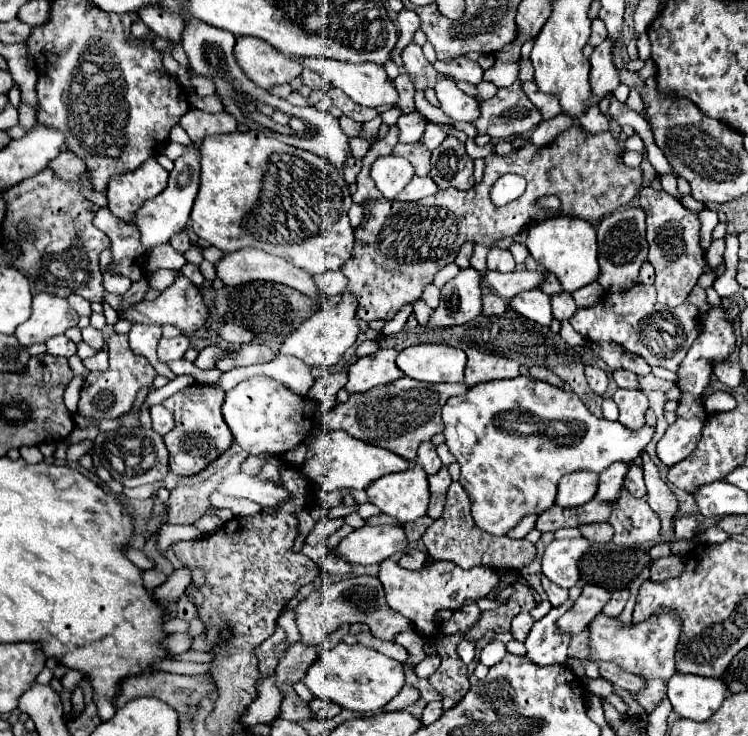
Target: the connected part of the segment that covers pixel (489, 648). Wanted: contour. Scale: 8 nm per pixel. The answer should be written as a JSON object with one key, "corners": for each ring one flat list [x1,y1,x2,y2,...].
{"corners":[[489,643,489,645,485,645,485,647,481,649,479,661,481,661,483,665,491,667,491,665,499,663,505,655,507,655,507,651,505,651,505,645,503,645,503,643]]}

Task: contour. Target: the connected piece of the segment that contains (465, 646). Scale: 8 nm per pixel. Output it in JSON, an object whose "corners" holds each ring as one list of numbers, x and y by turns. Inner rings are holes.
{"corners":[[463,639,459,645,457,645,457,655,461,657,461,661,463,663,471,663,473,659,475,659,475,643,471,643,471,641,467,641,467,639]]}

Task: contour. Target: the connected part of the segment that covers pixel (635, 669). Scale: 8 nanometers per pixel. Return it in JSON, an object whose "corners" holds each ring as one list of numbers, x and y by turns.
{"corners":[[663,611,657,617,641,625,619,625,615,617,607,617,599,613,589,625,591,631,591,659,603,659,619,665,621,669,641,675,647,679,647,689,639,695,633,695,647,713,651,713,659,701,667,695,667,679,675,673,675,649,681,633,681,619,673,611]]}

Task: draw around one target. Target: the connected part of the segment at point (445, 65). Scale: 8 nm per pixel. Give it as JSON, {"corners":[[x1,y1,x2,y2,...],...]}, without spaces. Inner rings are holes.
{"corners":[[463,55,461,57,455,57,453,61,435,61,433,63,435,71,445,75,445,77,451,77,455,81,467,81,467,83,481,83,483,79,483,69,479,67,477,61,471,61,471,59,465,59]]}

